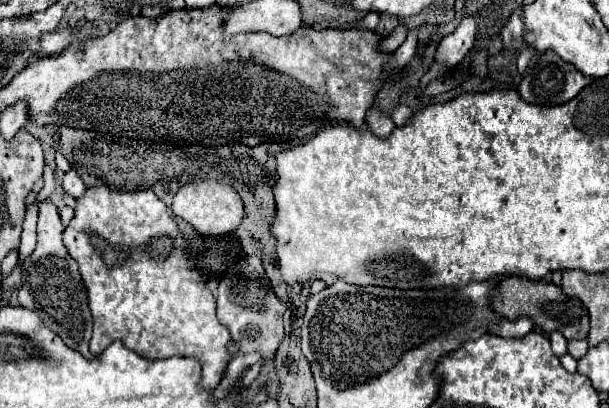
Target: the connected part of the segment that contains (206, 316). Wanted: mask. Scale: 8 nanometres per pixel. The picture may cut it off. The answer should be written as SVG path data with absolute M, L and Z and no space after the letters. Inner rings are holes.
M93 186L85 192L83 198L77 200L77 208L75 208L75 218L71 220L71 224L65 228L63 232L63 244L67 246L69 254L73 260L79 262L81 268L81 278L83 284L87 288L87 304L93 316L93 338L89 342L89 350L93 354L103 352L103 348L107 344L111 344L113 340L121 340L129 350L137 352L139 356L147 358L147 360L161 360L161 358L171 358L171 356L193 356L199 360L201 364L201 388L205 390L215 390L229 366L229 330L225 326L219 324L217 316L215 316L215 296L211 294L211 290L207 288L207 282L201 280L201 268L193 266L193 260L189 260L185 256L185 238L179 234L177 224L173 220L173 216L167 212L167 206L151 192L151 190L143 190L143 192L115 192L109 190L107 186Z

